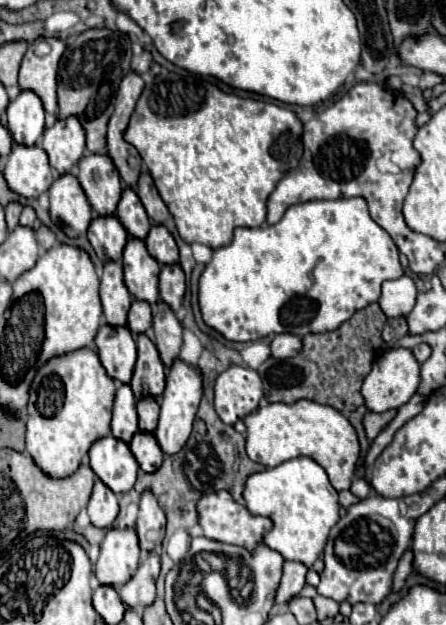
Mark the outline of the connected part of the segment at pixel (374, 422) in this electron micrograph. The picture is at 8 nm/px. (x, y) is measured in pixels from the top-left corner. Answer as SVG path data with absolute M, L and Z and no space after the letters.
M386 410L386 412L380 412L380 414L376 414L376 412L366 412L366 416L364 416L364 430L366 430L366 438L372 442L376 436L378 436L378 432L394 418L394 414L396 414L396 410Z

